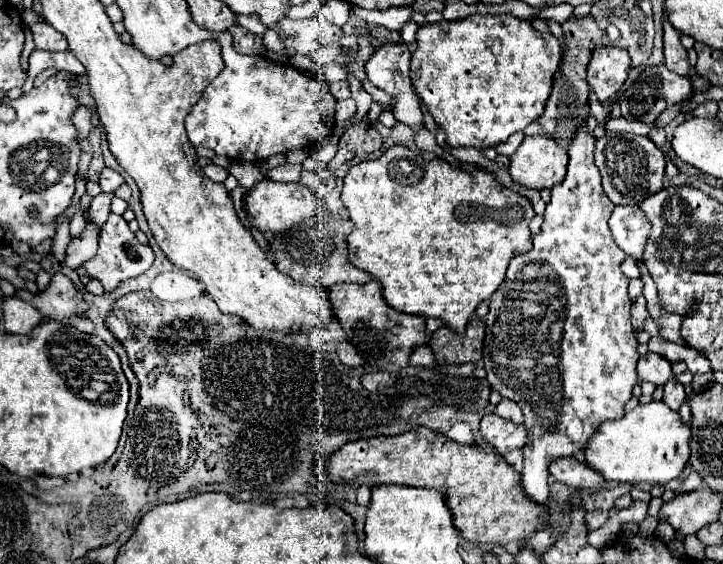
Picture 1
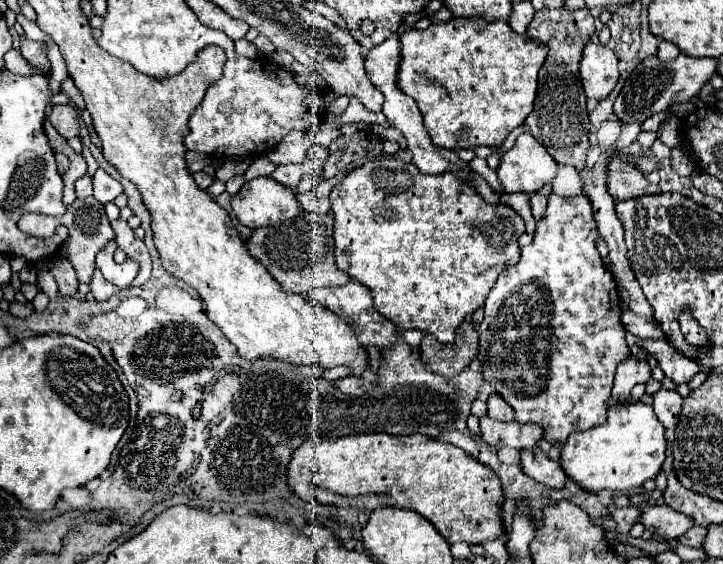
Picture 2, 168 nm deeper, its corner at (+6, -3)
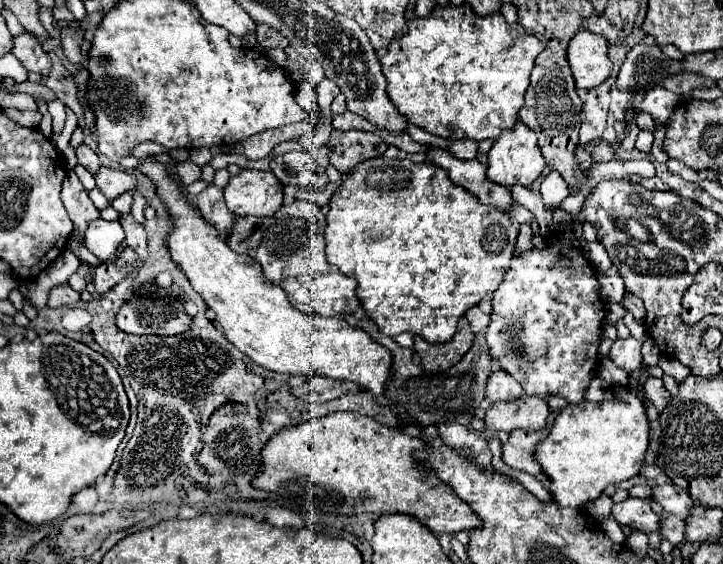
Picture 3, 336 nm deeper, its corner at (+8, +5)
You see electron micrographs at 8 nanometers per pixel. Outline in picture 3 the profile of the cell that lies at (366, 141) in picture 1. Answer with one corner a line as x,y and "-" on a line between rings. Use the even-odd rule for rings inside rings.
333,130
329,142
331,146
331,166
335,166
341,174
349,172
355,164
375,158
375,156
383,156
387,150
387,144
369,132
361,132
361,130
349,130
349,132
341,132
341,130

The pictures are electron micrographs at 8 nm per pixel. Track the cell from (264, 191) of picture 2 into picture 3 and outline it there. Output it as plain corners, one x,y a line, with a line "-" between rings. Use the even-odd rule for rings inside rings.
241,170
223,188
225,204
235,216
271,216
283,204
283,184
275,174

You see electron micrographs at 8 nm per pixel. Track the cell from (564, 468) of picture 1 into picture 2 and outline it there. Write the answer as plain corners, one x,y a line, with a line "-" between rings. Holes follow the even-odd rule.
539,446
535,450
521,450
521,470
525,476
549,488
563,488
567,480
567,476
563,476
561,466
553,462

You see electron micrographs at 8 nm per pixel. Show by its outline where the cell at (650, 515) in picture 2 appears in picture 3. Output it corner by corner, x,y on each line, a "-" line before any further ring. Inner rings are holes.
627,498
625,502
615,504
611,514
619,524
627,524
633,530
641,530
645,534
657,532
657,526
661,526
661,516
651,510
647,500
639,498

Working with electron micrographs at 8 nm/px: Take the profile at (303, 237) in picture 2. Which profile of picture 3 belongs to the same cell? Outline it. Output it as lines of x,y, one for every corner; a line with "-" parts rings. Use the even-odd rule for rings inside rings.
295,200
289,206
283,204
273,216
267,216
267,218
237,216
233,222
231,234
227,238
227,244
237,254
247,254
251,258
257,256
257,262
261,264
263,274
271,282
281,284
285,278
329,272
331,266
325,256
323,230
325,230
325,214
321,212
321,208
313,202

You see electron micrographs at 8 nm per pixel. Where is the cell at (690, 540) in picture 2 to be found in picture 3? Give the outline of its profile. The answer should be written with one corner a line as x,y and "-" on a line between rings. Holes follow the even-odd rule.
663,516
661,522
661,536
665,536
673,546
679,546
685,542
685,522
677,516

